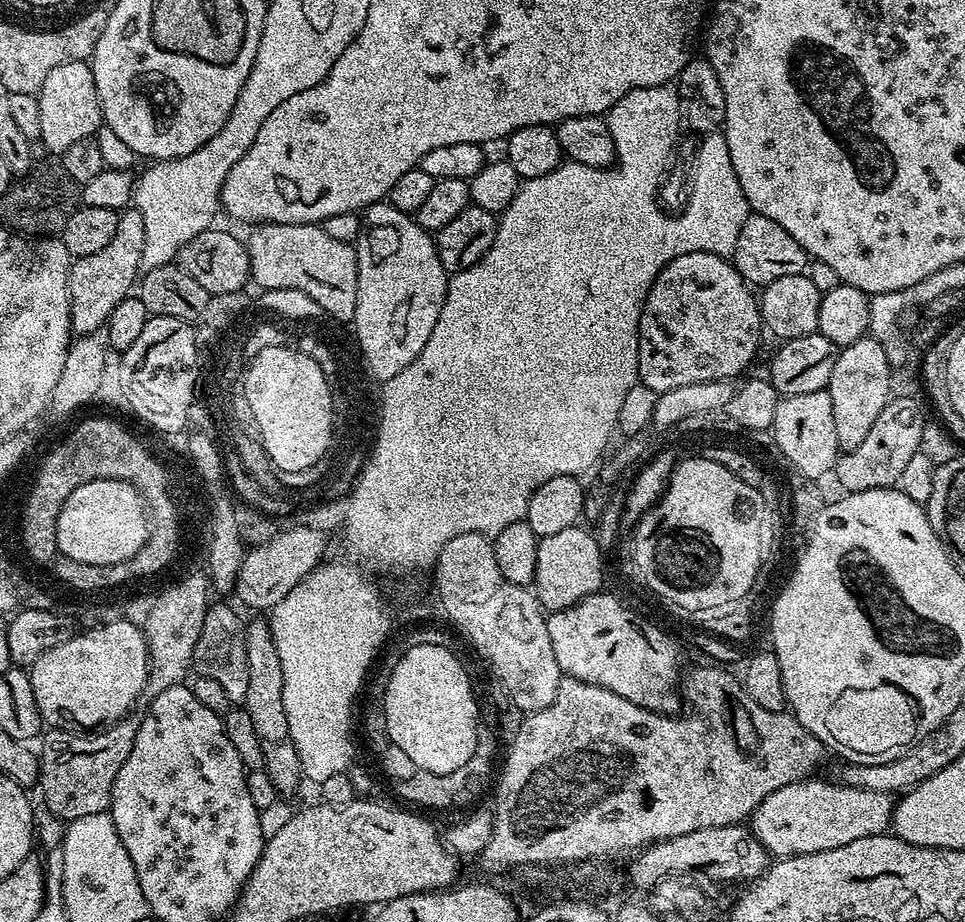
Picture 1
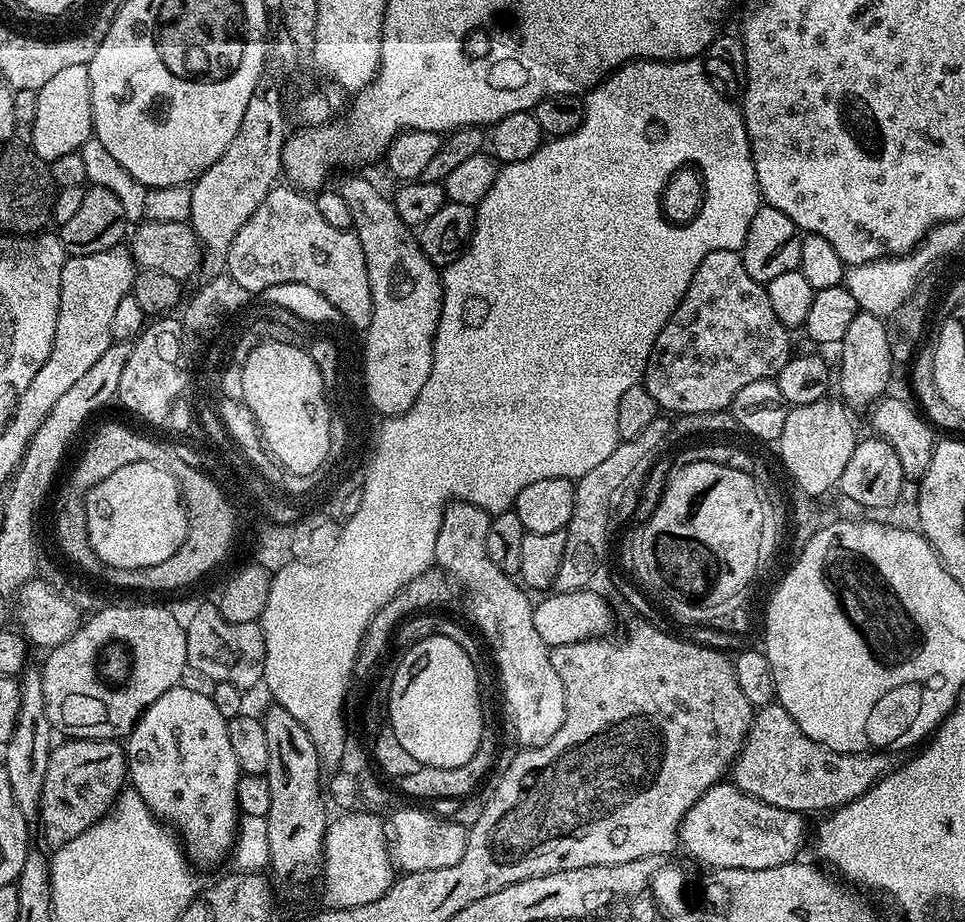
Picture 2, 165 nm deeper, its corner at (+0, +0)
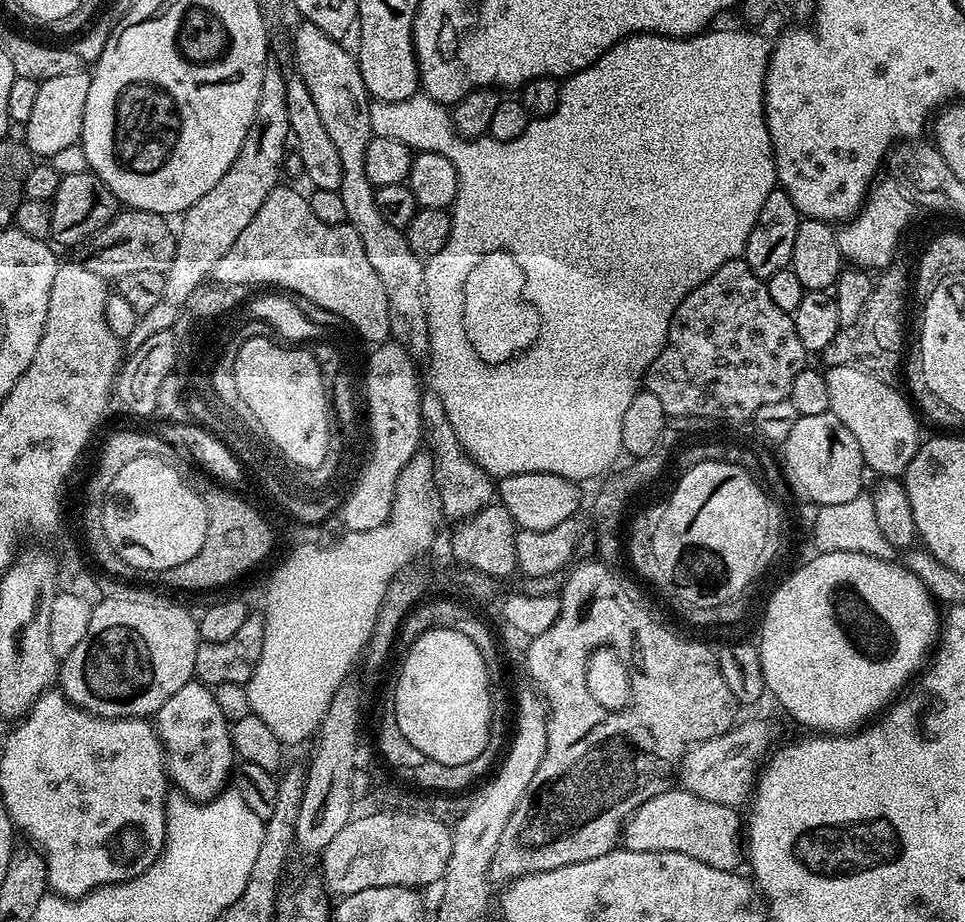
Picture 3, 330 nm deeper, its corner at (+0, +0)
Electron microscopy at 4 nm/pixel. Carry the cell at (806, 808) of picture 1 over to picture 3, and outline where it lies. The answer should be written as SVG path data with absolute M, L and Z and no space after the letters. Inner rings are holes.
M679 786L642 802L628 819L622 833L623 847L639 852L677 852L690 854L706 866L735 872L742 864L742 816L735 808L698 798Z

